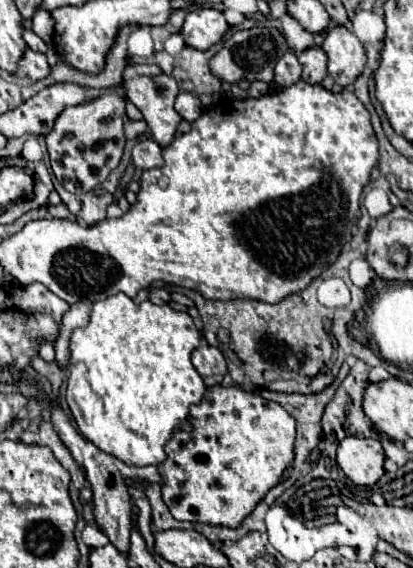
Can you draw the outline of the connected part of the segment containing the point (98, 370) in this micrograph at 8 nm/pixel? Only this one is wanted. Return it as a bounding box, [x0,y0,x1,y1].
[66,294,206,466]

